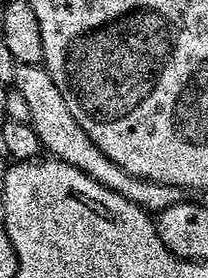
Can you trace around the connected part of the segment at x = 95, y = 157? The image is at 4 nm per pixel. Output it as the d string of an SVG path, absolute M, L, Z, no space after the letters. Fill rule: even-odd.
M42 64L19 65L16 88L24 96L24 100L28 100L28 109L32 112L30 125L42 137L43 147L47 151L51 150L54 153L51 155L57 161L67 162L80 168L82 172L92 176L94 180L104 184L109 190L124 196L129 202L135 202L147 212L157 212L183 201L183 187L153 182L147 178L137 178L135 174L129 174L120 164L112 161L82 127L82 119L76 113L67 91L63 89L60 82L60 87L58 87L57 80L53 78L55 75L49 69L46 71L44 67L45 65Z

